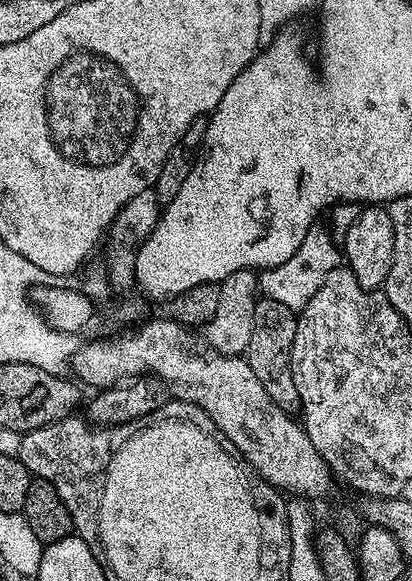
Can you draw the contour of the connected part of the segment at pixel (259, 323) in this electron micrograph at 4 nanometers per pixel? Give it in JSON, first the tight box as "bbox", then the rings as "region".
{"bbox":[245,297,299,412],"region":[[[260,297],[256,301],[253,312],[253,333],[249,335],[245,359],[278,408],[288,412],[299,410],[297,384],[293,384],[291,371],[291,349],[296,332],[296,311],[285,308],[285,304],[277,304],[277,300],[272,298]]]}

